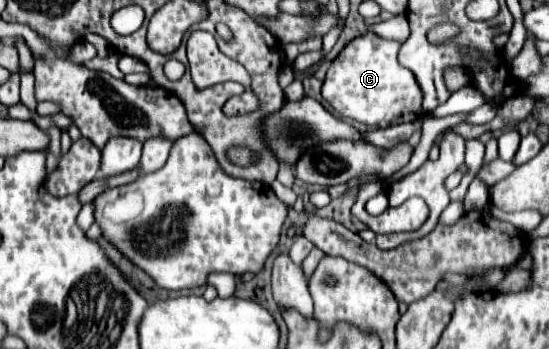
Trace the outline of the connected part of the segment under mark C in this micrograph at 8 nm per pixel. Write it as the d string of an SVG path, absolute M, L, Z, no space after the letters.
M365 32L349 40L337 58L331 62L321 96L341 116L357 120L367 126L389 128L391 124L413 122L423 114L419 84L411 70L397 62L399 42L379 38L375 32Z

